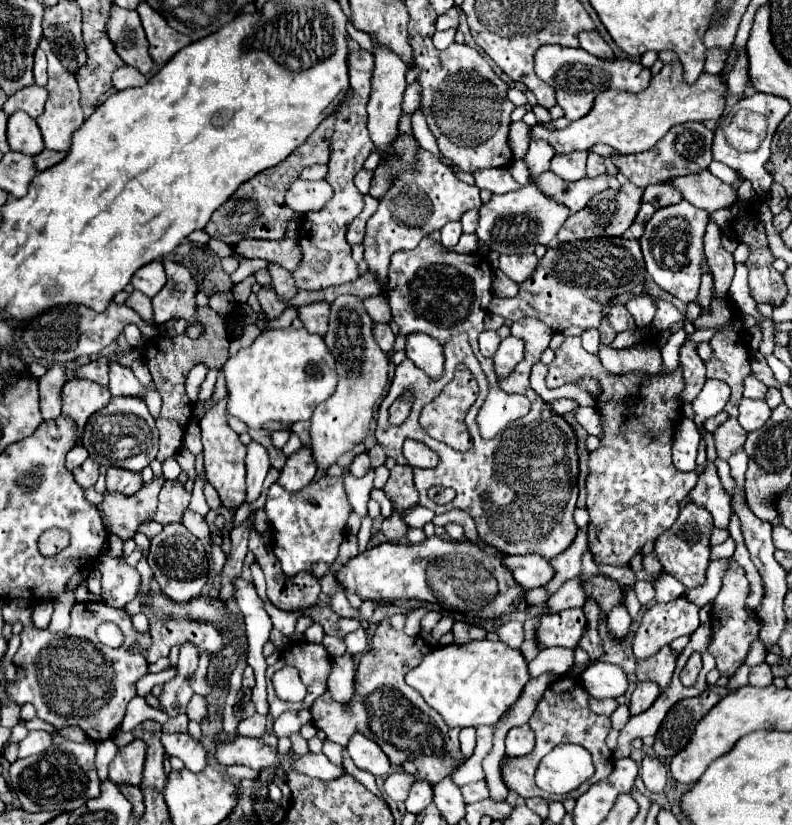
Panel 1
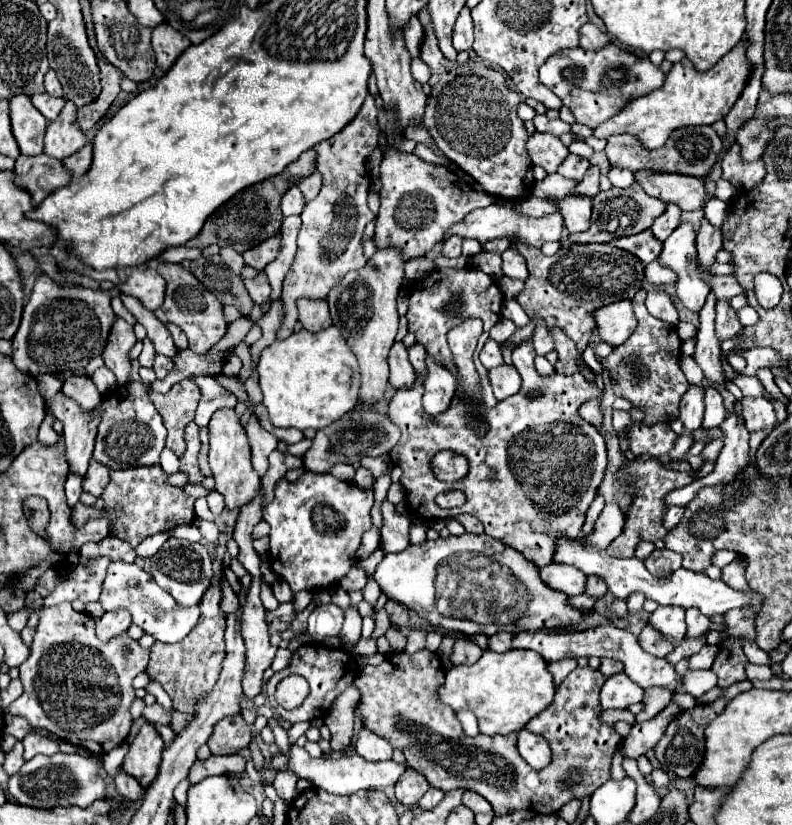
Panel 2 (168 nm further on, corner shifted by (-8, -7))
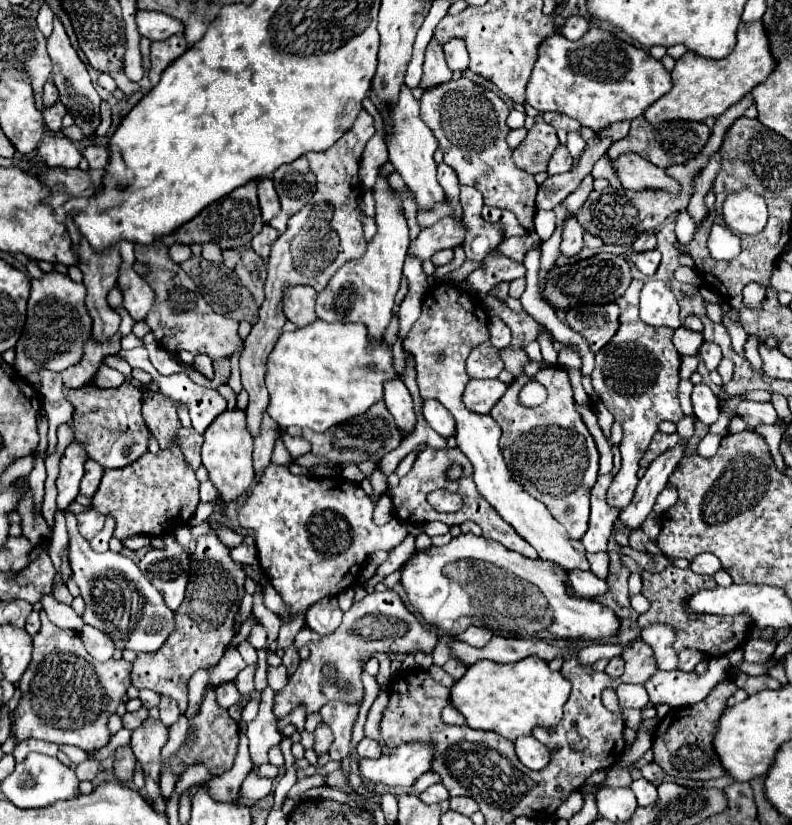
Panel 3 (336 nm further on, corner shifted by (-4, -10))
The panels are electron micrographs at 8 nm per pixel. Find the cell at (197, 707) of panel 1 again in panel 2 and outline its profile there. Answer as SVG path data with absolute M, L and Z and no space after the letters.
M218 579L208 587L206 593L212 593L212 599L204 599L204 611L190 635L186 639L168 645L168 643L154 643L150 647L150 663L146 673L154 679L160 681L166 693L172 697L172 705L176 711L182 713L192 713L194 707L198 705L198 699L206 697L214 683L218 681L218 675L222 671L222 659L226 657L226 647L224 647L224 629L226 629L226 615L218 611L220 603L220 585Z

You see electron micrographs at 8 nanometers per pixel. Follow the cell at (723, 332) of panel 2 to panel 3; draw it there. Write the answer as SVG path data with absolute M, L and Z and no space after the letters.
M704 342L702 348L698 350L698 358L704 362L704 366L706 366L708 370L714 370L714 368L718 366L720 358L722 358L722 352L720 352L720 348L718 348L716 344Z

